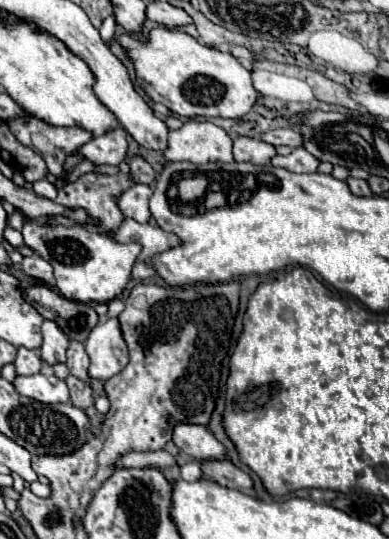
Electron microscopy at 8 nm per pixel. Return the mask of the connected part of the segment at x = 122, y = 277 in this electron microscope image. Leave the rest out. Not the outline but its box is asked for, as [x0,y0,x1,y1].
[22,219,142,303]

